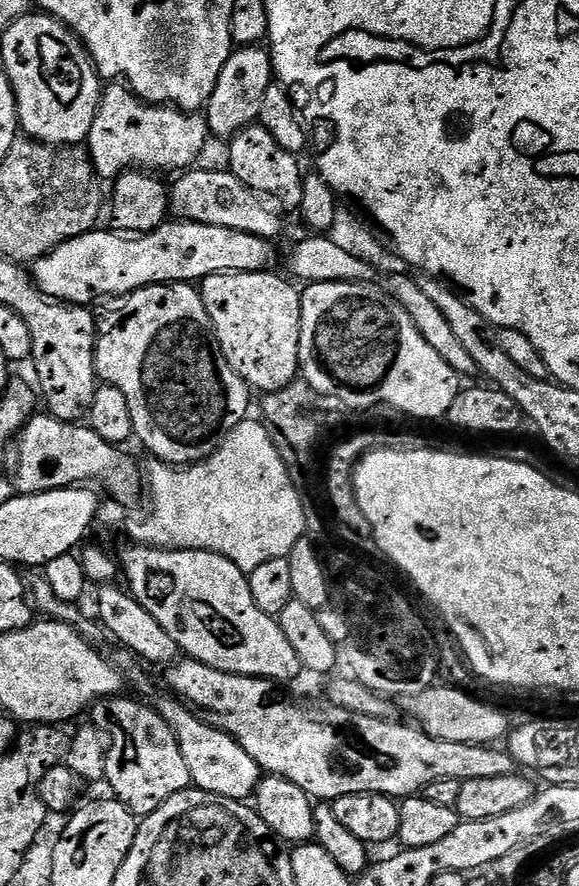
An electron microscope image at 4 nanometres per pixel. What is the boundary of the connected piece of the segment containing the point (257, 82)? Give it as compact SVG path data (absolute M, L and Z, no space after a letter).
M265 47L235 49L226 66L222 66L222 74L218 74L214 94L210 94L206 105L209 133L215 139L217 136L223 142L228 142L242 129L255 123L261 114L266 90L273 82L271 53Z

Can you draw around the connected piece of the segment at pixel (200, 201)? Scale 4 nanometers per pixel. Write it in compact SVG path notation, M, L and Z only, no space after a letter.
M197 167L175 177L176 185L173 183L170 188L171 215L177 220L189 220L206 226L226 226L226 230L242 230L244 233L275 241L276 235L284 228L284 220L279 216L281 213L275 207L268 208L265 205L267 203L257 193L250 191L230 170L215 172L212 168L204 167Z

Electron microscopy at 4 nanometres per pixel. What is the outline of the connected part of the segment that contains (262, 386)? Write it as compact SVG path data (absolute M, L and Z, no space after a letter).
M269 270L266 272L223 272L222 274L214 274L207 276L205 280L199 281L198 291L202 302L206 306L206 314L210 314L210 322L212 329L216 331L218 338L218 346L222 350L222 354L226 358L226 362L230 362L230 366L234 370L234 374L241 376L248 383L249 389L260 391L260 394L269 392L277 392L282 390L287 384L291 384L297 379L300 371L300 298L302 295L301 289L291 279L283 280L280 276L275 276L275 271Z

